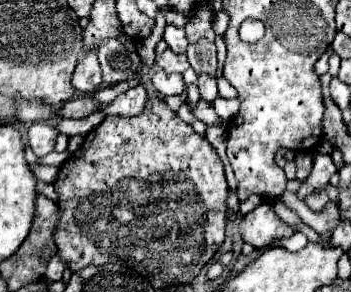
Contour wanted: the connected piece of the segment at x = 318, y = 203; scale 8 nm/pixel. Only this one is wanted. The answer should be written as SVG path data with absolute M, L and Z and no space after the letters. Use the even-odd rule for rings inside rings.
M321 189L321 191L313 191L313 193L307 195L307 199L305 199L305 205L307 205L311 211L315 211L315 213L321 213L327 203L329 203L329 197L327 197L327 193L325 193L323 189Z

